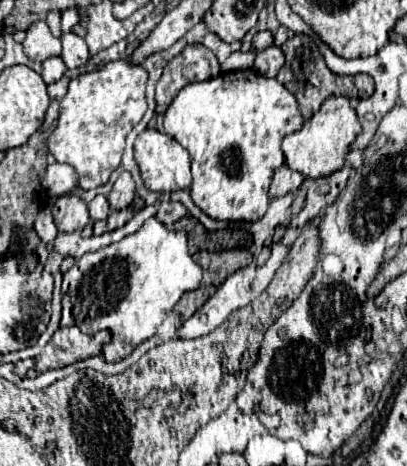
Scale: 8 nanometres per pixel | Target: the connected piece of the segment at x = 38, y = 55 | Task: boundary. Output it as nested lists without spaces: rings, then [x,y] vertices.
[[[39,20],[29,26],[27,36],[23,40],[23,52],[35,62],[43,62],[51,56],[61,54],[61,40],[51,36],[49,26],[43,20]]]

